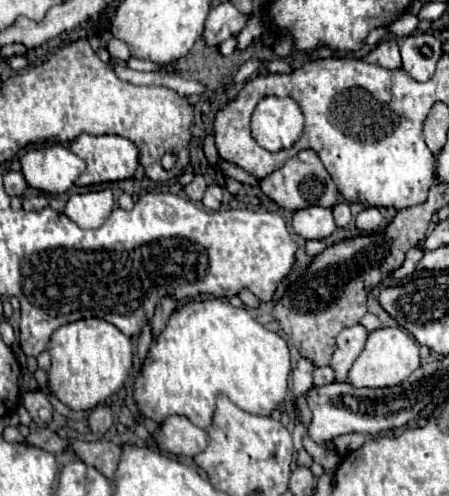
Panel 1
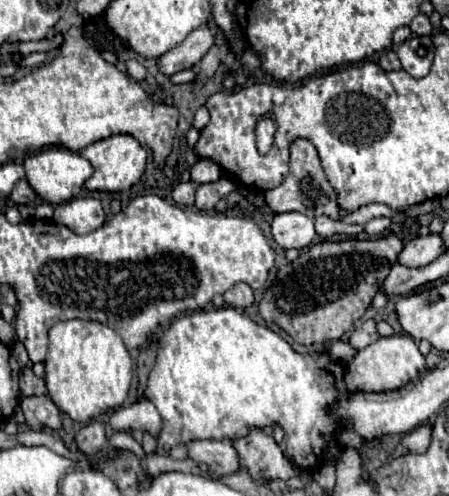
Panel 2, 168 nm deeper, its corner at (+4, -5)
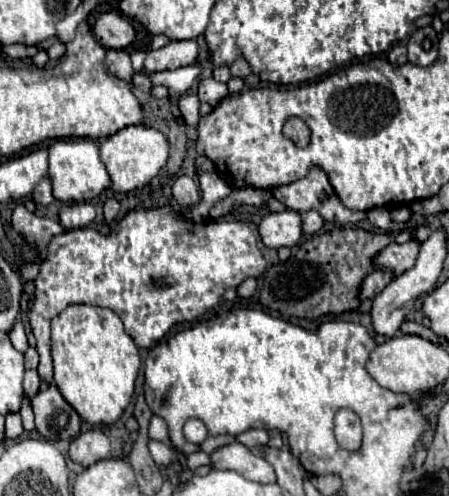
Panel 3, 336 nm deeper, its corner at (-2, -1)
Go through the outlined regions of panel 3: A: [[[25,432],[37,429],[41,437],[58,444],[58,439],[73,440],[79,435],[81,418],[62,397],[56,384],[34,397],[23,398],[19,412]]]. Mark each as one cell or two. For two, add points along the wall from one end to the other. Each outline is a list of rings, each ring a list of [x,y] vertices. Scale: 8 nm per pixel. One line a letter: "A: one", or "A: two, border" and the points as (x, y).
A: two, border (30, 399), (32, 414), (35, 428)

